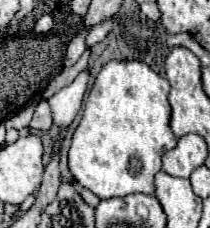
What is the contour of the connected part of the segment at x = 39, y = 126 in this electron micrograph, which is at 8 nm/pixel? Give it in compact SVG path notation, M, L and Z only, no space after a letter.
M44 99L44 101L40 101L40 105L38 105L38 109L36 109L30 127L22 129L20 135L28 135L32 129L34 129L34 131L46 131L46 129L50 129L50 127L52 127L52 113L50 113L48 101Z

